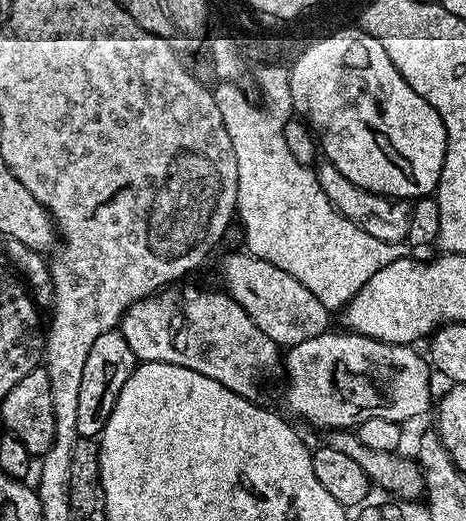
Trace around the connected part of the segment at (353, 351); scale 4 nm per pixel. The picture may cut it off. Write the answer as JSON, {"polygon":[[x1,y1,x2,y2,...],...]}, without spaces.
{"polygon":[[327,331,319,336,305,340,304,343,291,346,284,355,284,365,286,361,286,375,288,383,286,385,286,403,289,409,296,415,302,417,304,420,318,425,320,427,328,427,332,431,342,431,345,429,352,429,367,419,392,419,399,423,407,423,406,421,414,419,424,414,430,407,432,407,432,389,430,387,430,377,432,378,432,369,429,362,420,354,416,353,413,346,408,345,390,345,383,341,372,340,368,336,360,336,348,331,341,331,342,333,334,333,335,331]]}

